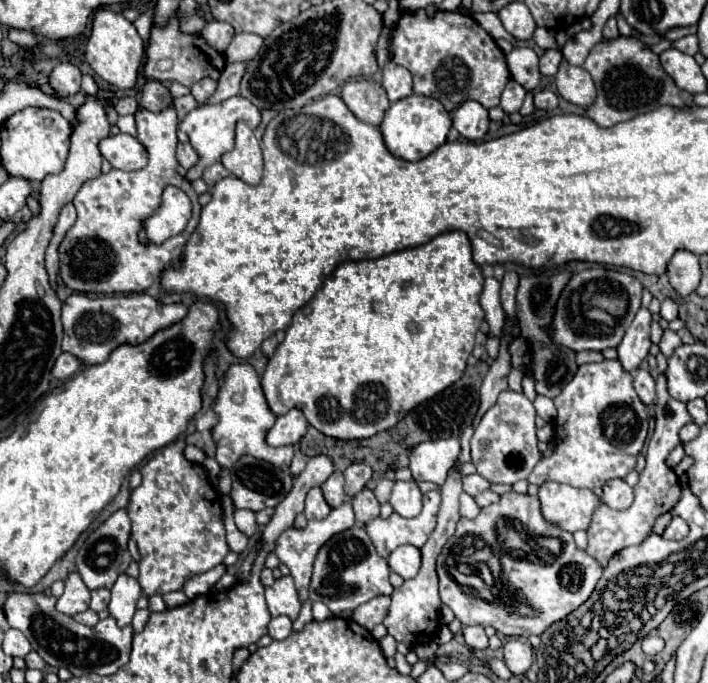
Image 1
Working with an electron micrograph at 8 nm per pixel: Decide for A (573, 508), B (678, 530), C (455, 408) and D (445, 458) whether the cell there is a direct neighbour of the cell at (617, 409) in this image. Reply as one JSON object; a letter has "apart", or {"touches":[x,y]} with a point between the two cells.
{"A":{"touches":[565,483]},"B":"apart","C":"apart","D":"apart"}

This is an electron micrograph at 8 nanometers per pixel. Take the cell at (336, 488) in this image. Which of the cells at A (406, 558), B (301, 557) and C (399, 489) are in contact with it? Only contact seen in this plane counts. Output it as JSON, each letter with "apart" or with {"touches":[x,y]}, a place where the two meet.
{"A":"apart","B":{"touches":[339,505]},"C":"apart"}

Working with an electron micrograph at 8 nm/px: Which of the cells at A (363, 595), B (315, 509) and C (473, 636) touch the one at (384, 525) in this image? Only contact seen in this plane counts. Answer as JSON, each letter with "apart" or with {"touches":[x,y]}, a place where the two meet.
{"A":{"touches":[374,544]},"B":"apart","C":"apart"}

